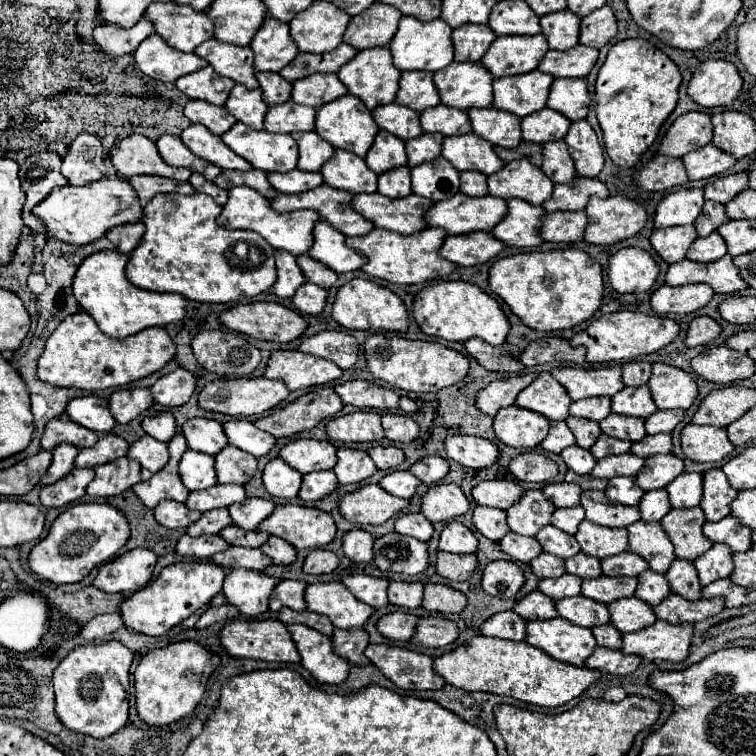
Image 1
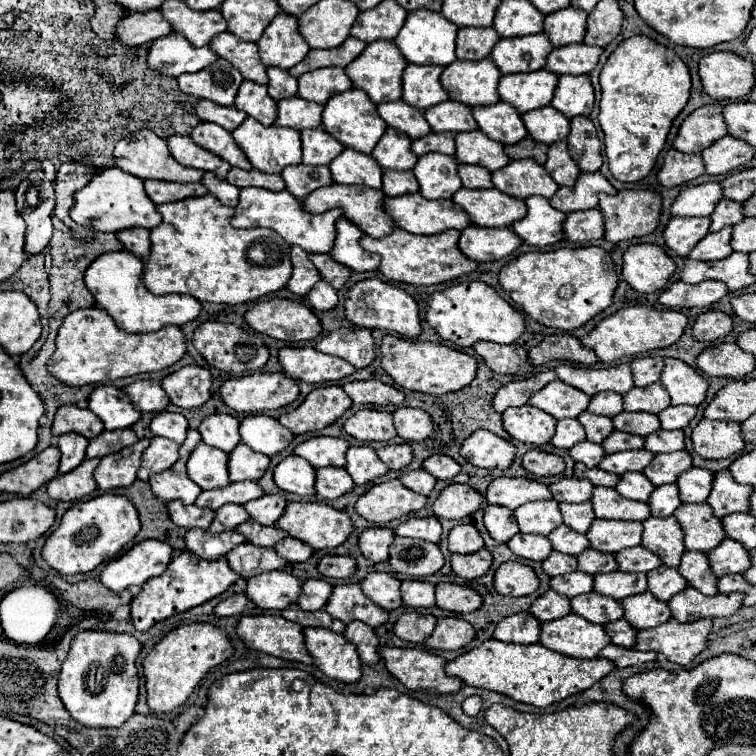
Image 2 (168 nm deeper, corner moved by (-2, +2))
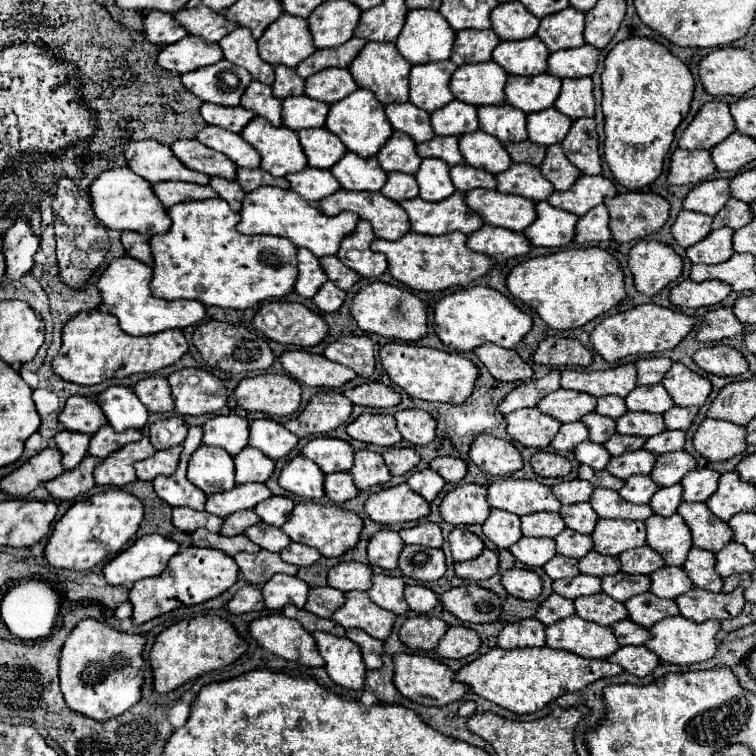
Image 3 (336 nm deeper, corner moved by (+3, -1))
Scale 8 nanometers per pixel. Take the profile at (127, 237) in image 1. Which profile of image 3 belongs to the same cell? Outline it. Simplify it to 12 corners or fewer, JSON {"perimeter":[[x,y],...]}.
{"perimeter":[[122,233],[122,245],[130,257],[152,265],[148,235]]}

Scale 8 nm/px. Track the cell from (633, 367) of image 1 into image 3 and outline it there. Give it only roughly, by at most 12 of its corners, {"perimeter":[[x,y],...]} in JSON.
{"perimeter":[[666,357],[636,361],[638,385],[662,381],[672,361]]}

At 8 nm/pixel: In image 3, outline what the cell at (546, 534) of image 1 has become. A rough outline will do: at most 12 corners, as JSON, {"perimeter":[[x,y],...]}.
{"perimeter":[[564,529],[554,537],[556,553],[584,557],[592,551],[590,535]]}

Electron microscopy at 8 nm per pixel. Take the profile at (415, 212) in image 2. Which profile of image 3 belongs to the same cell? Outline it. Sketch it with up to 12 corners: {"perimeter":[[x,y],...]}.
{"perimeter":[[464,193],[400,201],[412,233],[470,235],[484,225]]}

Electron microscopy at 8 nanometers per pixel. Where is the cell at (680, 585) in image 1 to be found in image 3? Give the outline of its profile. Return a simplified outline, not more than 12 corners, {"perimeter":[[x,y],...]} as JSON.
{"perimeter":[[692,547],[682,569],[694,587],[720,593],[714,553]]}

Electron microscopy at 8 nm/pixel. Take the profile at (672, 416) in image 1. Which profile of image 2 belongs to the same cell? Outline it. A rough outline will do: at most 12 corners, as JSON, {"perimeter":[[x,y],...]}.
{"perimeter":[[669,406],[659,414],[663,430],[685,428],[695,406]]}

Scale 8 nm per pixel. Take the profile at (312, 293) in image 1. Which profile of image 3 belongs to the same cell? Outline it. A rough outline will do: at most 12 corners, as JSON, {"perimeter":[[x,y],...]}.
{"perimeter":[[326,281],[312,303],[326,313],[346,299],[332,281]]}

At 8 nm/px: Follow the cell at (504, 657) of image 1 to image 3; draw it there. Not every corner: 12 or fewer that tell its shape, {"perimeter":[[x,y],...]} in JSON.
{"perimeter":[[494,647],[454,679],[516,713],[622,673],[570,651]]}

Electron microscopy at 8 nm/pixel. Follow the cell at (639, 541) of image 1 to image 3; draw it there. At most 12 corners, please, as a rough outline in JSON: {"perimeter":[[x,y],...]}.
{"perimeter":[[680,515],[644,521],[646,543],[666,565],[682,567],[692,549]]}

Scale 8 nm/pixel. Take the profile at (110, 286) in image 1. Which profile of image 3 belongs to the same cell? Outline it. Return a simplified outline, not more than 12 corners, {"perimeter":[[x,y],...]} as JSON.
{"perimeter":[[110,261],[102,303],[128,335],[184,329],[204,319],[196,301],[150,293],[152,267]]}

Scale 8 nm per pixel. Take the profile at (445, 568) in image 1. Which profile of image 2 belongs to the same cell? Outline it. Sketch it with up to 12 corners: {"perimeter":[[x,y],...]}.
{"perimeter":[[487,548],[453,554],[451,570],[465,580],[485,576],[493,564]]}

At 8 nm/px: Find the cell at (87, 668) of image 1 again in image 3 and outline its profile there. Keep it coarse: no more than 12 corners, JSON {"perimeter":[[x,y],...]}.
{"perimeter":[[80,621],[60,653],[66,705],[96,721],[140,701],[142,635]]}

